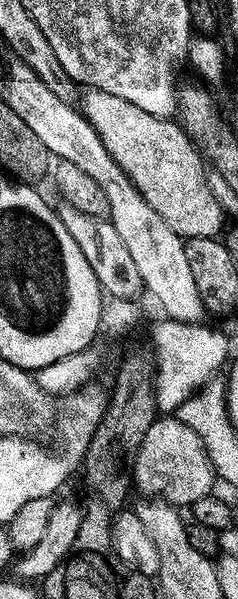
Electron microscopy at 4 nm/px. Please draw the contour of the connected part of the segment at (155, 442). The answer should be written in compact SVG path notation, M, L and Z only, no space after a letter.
M157 417L146 429L146 437L142 437L142 445L132 460L132 477L135 490L140 490L144 497L159 497L165 503L171 503L177 509L188 509L194 501L213 494L212 483L217 482L216 470L212 468L210 457L202 445L202 440L190 425L182 425L175 417Z

